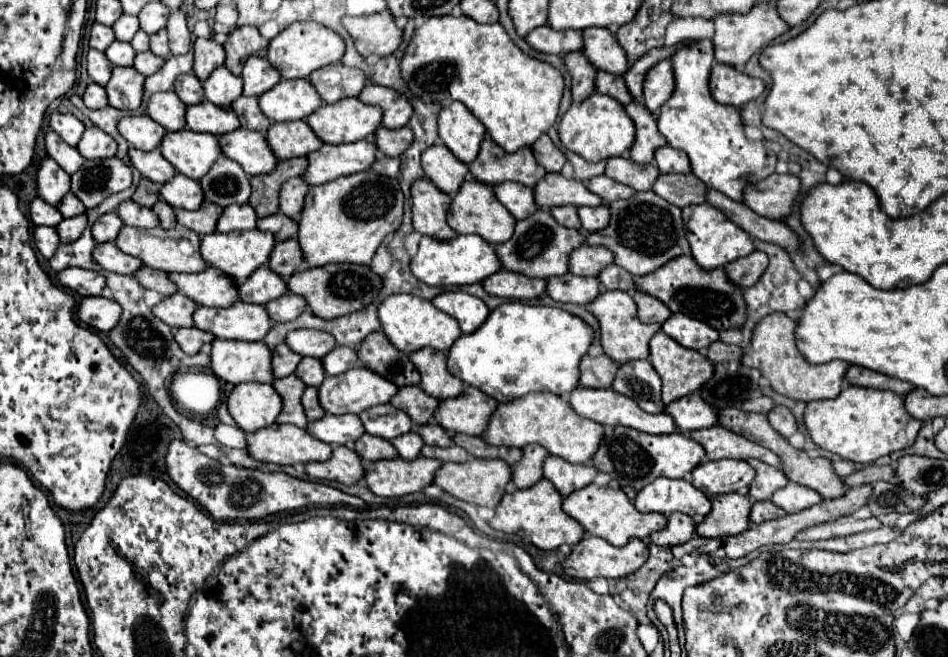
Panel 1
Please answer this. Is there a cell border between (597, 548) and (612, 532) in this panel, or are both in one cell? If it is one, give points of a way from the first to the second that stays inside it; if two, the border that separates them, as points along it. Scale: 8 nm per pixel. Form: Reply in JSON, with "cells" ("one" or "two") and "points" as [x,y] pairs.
{"cells":"two","points":[[585,534],[605,539],[610,545],[615,545],[616,547],[623,547],[631,538],[647,542]]}

